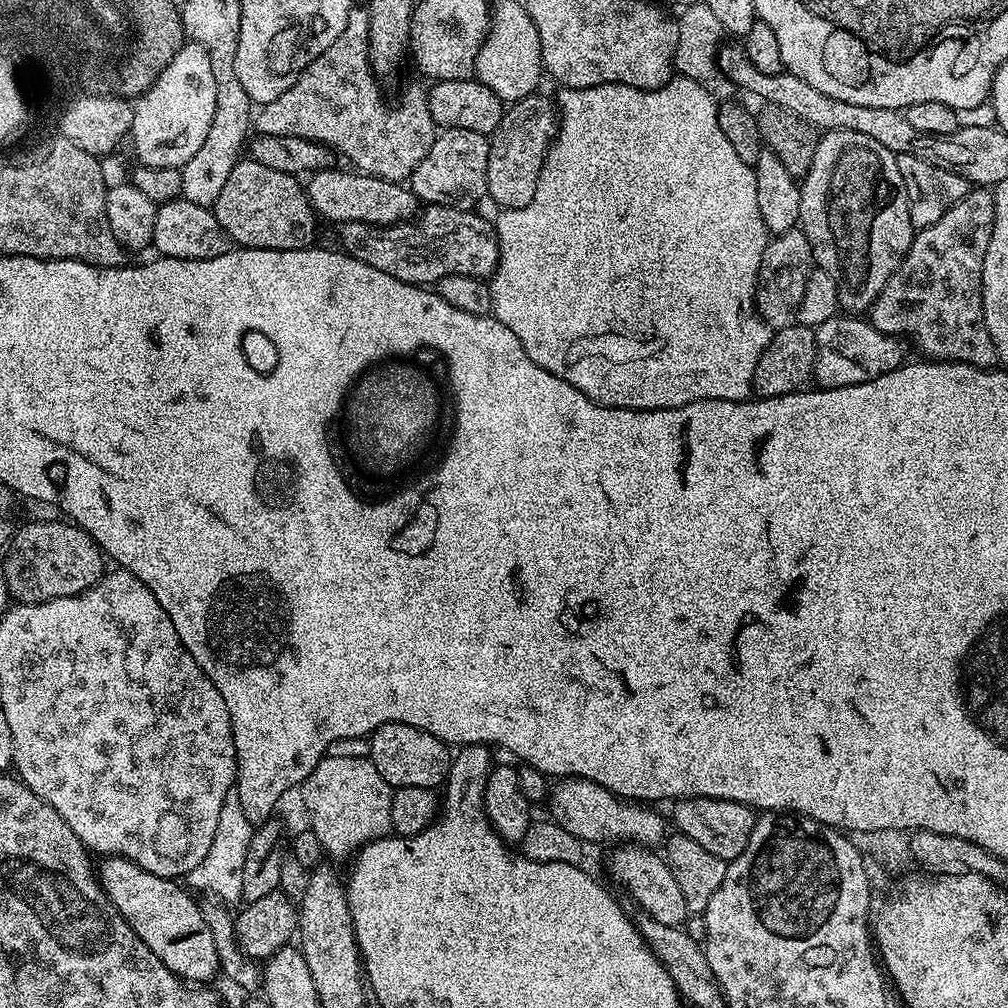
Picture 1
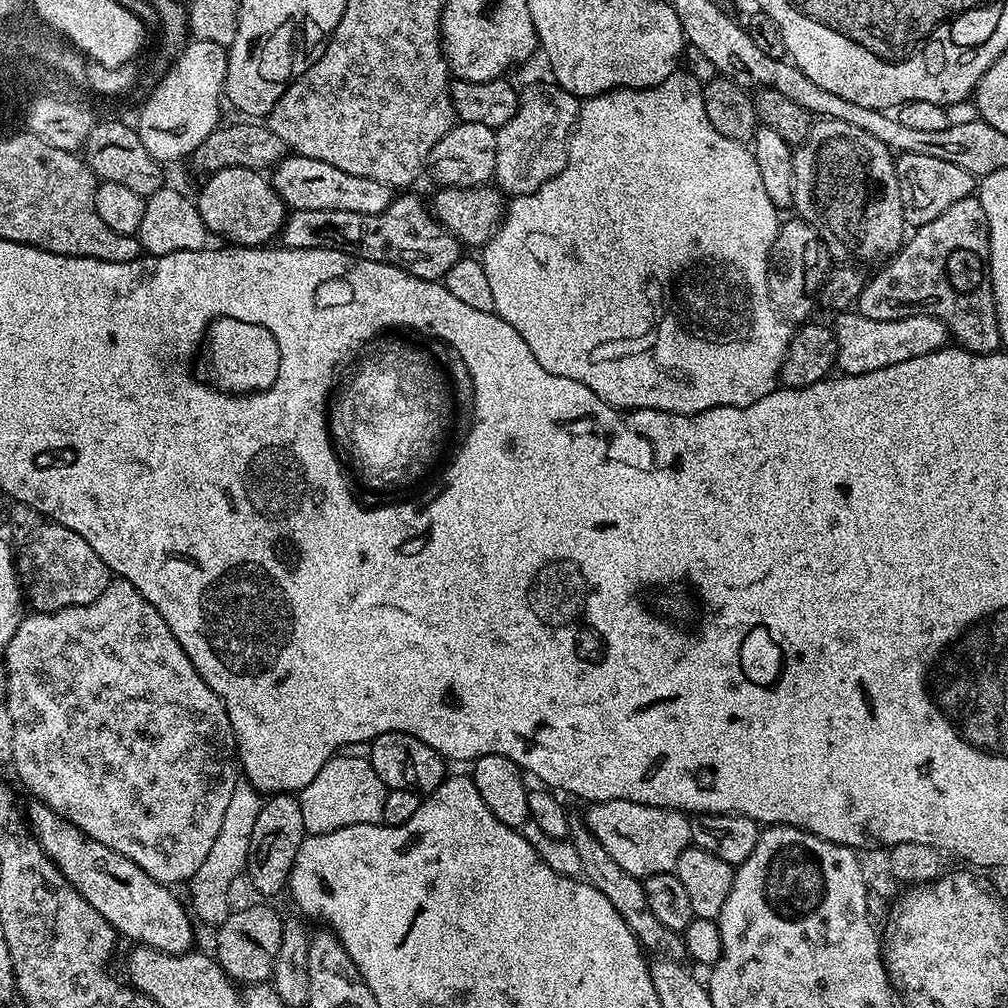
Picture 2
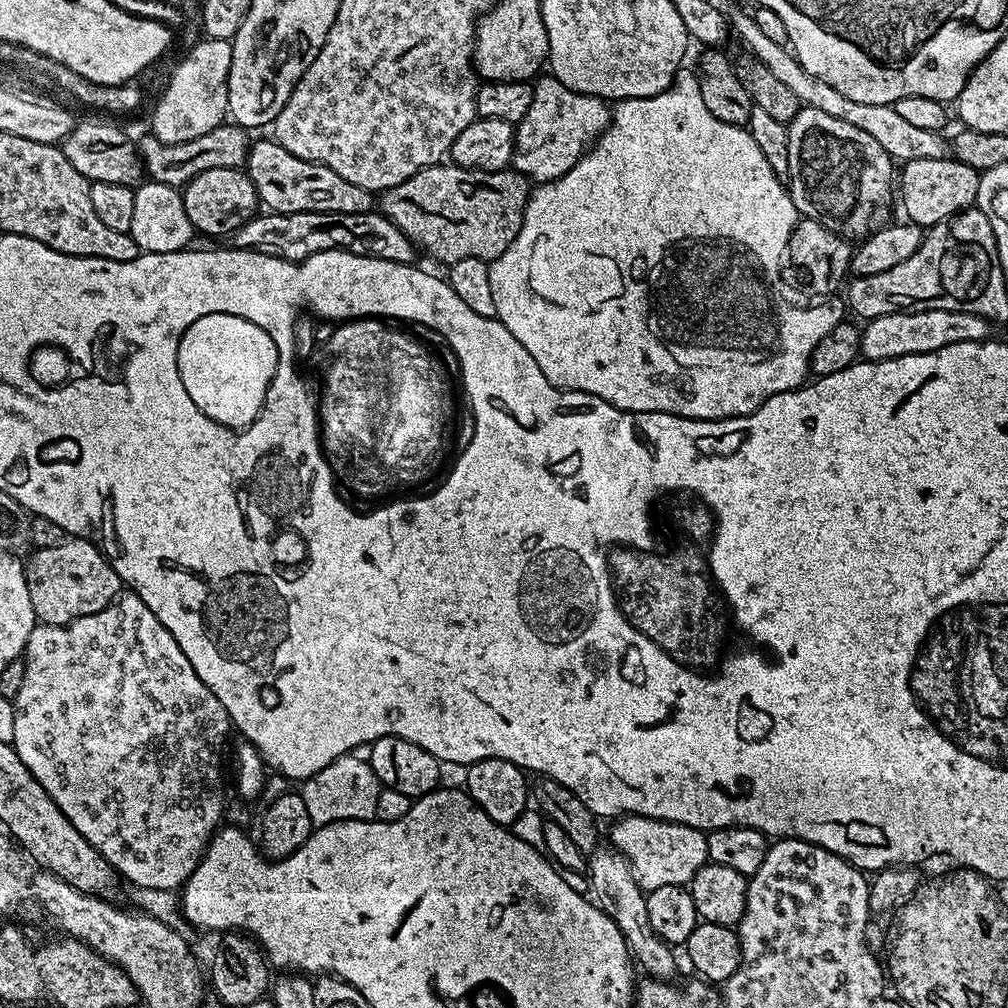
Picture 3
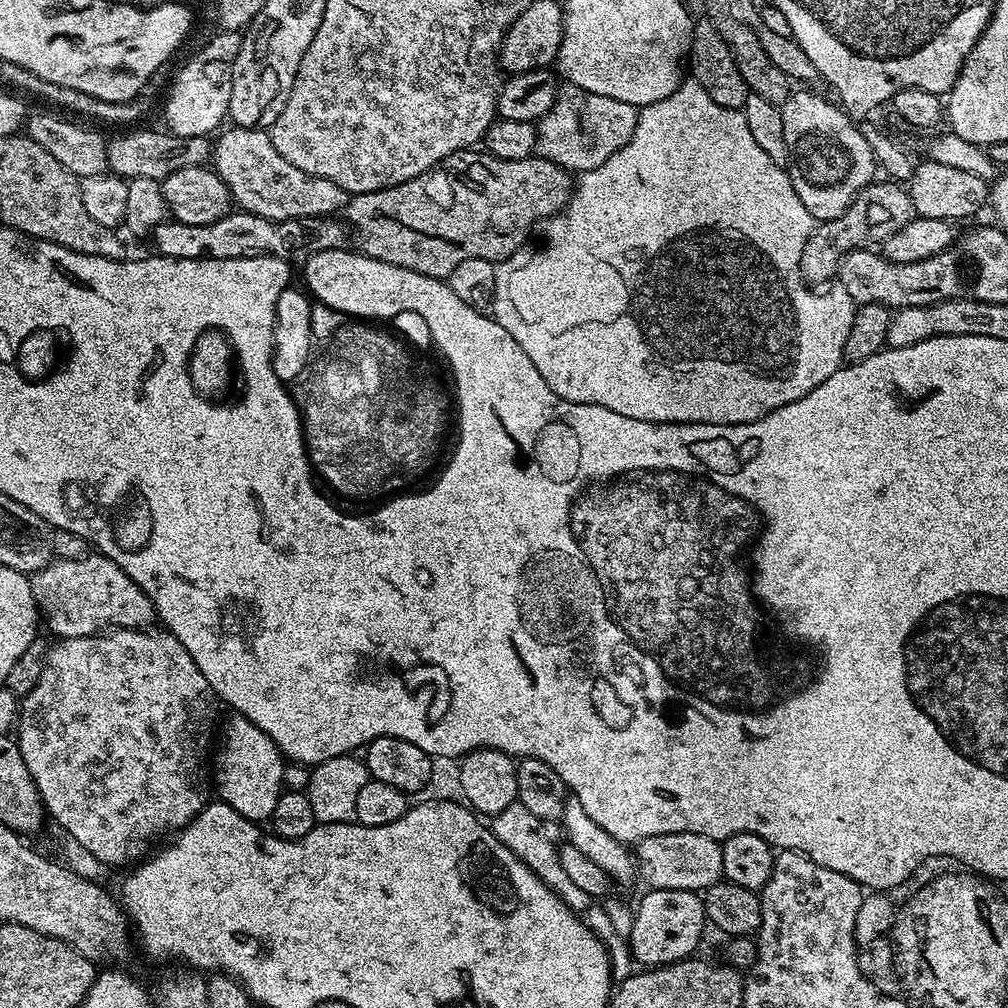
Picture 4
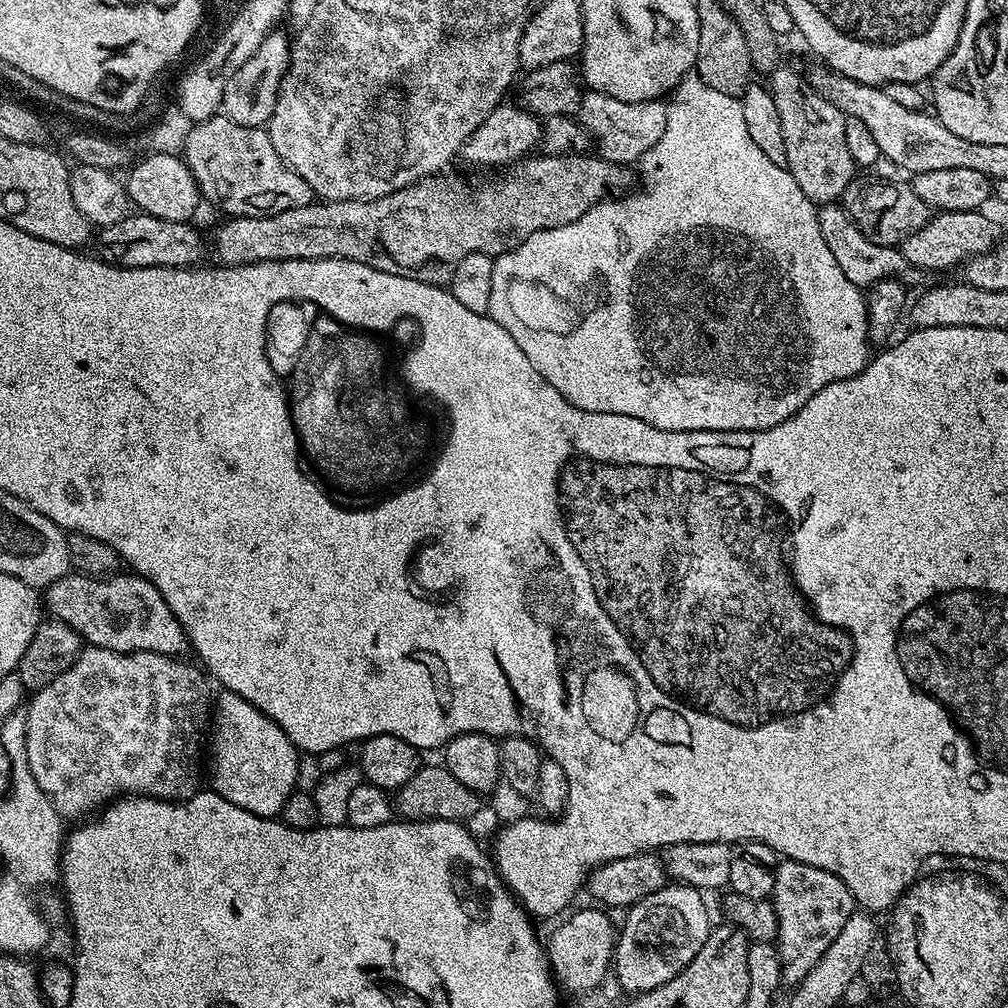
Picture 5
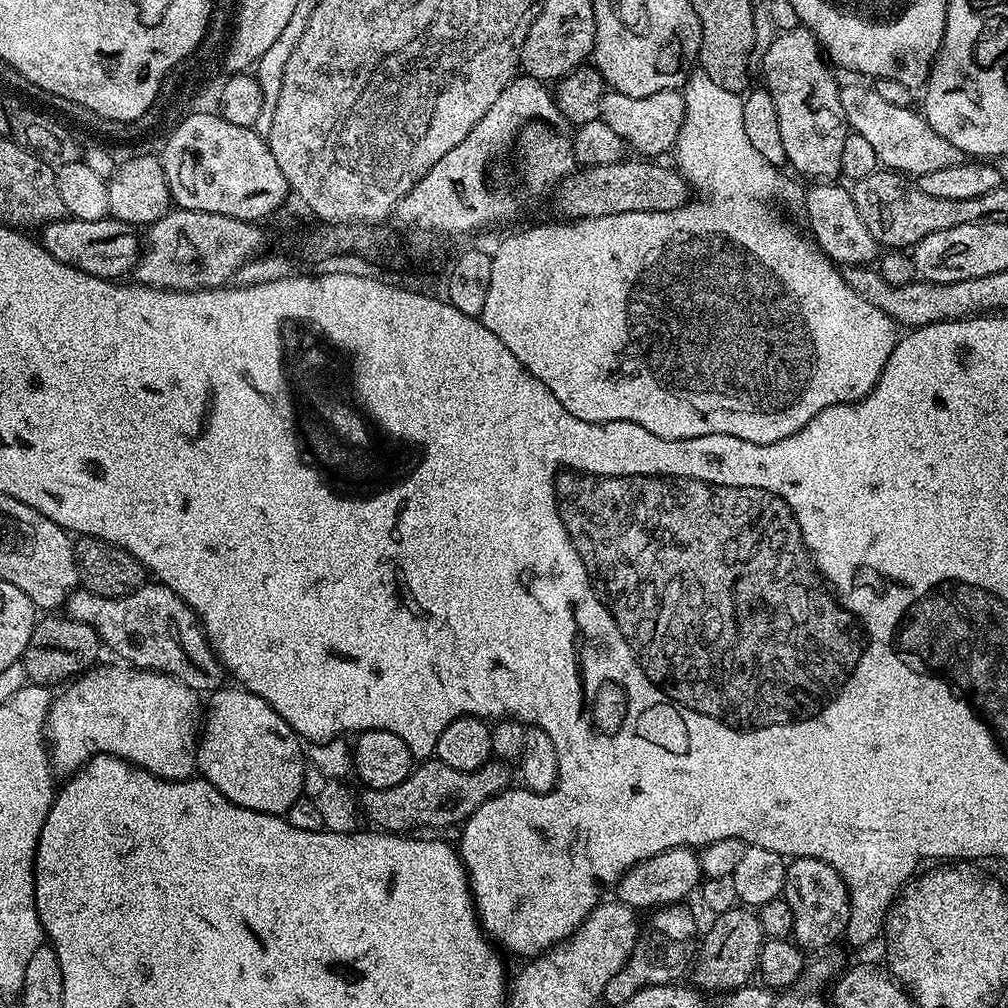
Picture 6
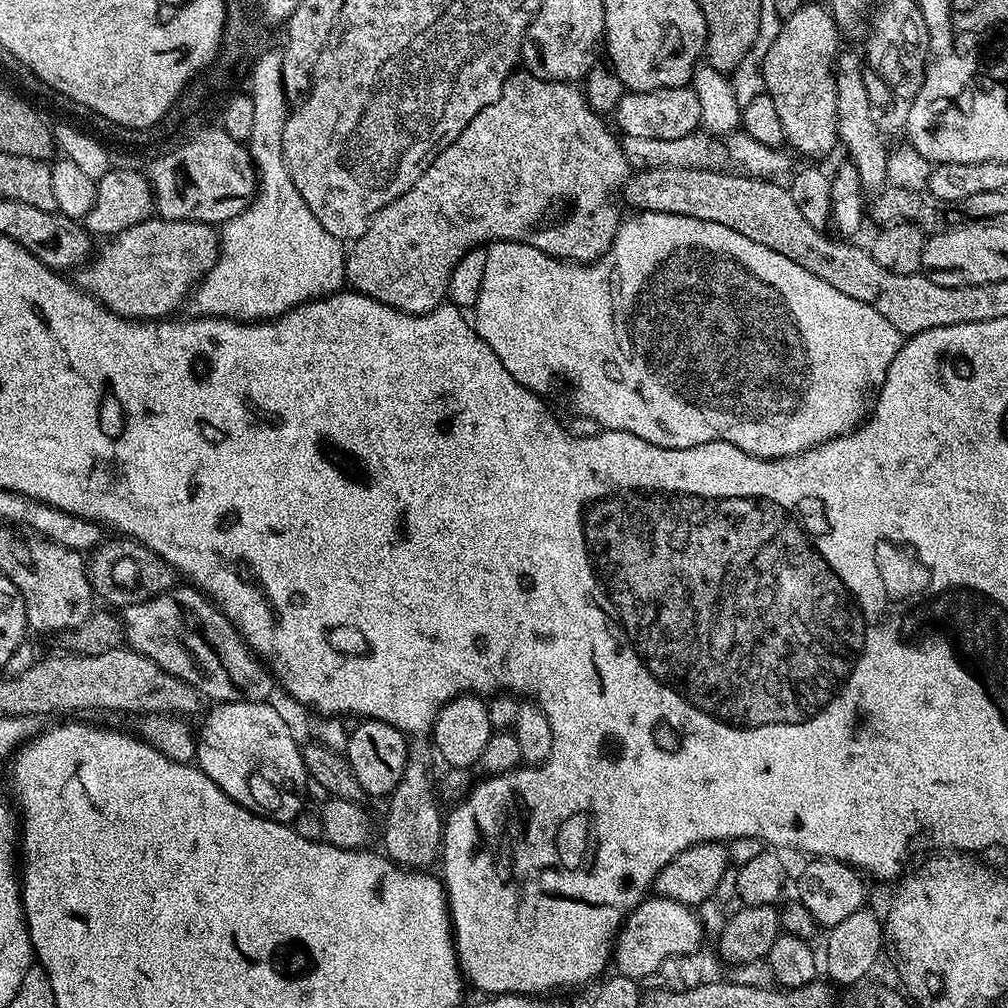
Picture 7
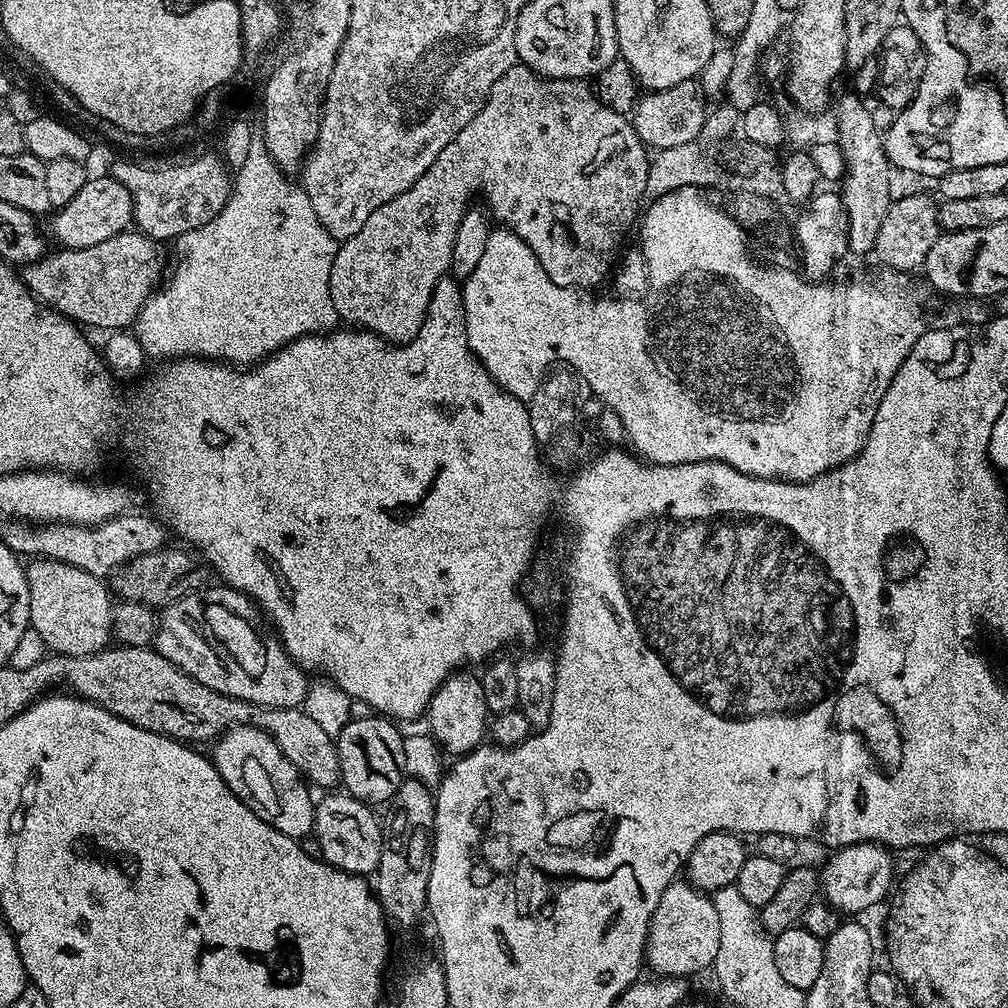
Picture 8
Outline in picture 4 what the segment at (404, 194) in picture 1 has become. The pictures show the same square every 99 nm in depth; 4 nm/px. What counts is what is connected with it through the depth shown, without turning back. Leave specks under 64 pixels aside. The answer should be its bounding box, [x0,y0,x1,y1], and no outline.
[210,126,350,220]

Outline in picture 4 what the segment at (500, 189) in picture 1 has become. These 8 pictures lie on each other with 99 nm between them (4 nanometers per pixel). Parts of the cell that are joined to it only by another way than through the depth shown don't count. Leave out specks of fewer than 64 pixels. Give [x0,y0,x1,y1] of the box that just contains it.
[535,83,638,173]

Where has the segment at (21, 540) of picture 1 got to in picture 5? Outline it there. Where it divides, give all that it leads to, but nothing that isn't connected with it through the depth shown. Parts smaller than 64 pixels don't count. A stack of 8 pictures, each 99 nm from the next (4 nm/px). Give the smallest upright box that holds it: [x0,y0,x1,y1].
[43,574,189,657]

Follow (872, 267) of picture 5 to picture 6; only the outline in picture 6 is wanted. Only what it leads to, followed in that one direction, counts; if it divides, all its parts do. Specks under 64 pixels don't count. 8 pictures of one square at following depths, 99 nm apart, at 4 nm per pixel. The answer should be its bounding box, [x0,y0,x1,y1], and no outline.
[804,182,881,266]

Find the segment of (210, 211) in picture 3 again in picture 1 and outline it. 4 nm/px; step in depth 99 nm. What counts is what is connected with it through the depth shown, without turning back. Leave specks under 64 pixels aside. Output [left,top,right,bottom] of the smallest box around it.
[214,158,318,248]

